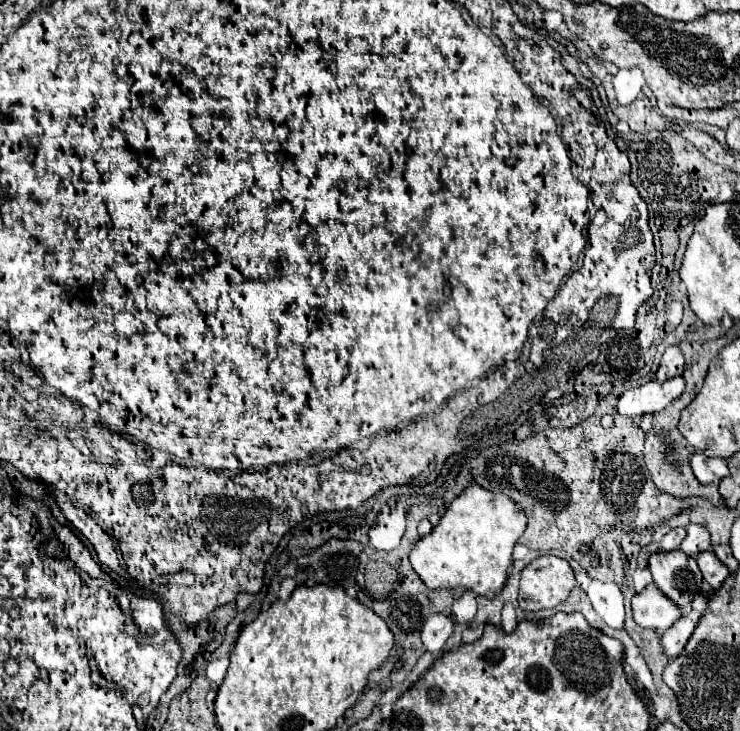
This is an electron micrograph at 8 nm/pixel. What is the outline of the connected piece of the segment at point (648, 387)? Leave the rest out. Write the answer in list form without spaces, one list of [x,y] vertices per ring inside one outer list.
[[[675,376],[667,382],[647,382],[633,390],[623,392],[617,402],[617,410],[623,416],[641,416],[649,412],[665,410],[673,400],[677,400],[685,390],[685,378]]]

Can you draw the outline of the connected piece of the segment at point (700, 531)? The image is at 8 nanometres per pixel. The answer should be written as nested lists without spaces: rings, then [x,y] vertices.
[[[691,524],[687,526],[687,538],[681,542],[681,550],[689,556],[697,556],[703,550],[711,550],[711,536],[707,528]]]

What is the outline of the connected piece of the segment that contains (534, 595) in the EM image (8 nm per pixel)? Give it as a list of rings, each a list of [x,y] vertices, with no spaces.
[[[541,556],[521,572],[519,606],[527,612],[555,608],[569,598],[573,588],[575,572],[569,562],[557,556]]]

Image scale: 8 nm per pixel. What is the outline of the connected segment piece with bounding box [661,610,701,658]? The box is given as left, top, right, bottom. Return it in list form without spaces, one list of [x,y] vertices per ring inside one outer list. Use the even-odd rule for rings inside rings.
[[[691,610],[683,618],[679,618],[679,622],[675,622],[675,626],[671,626],[671,630],[667,630],[661,636],[665,654],[669,654],[671,658],[679,656],[681,650],[687,646],[687,640],[691,638],[693,630],[697,628],[699,620],[701,620],[701,612],[697,612],[697,610]]]

